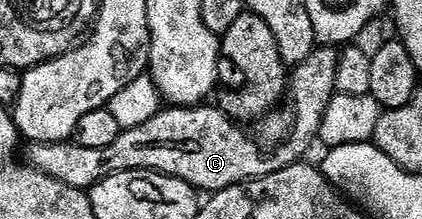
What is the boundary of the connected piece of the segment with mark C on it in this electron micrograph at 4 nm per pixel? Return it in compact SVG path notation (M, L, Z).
M317 45L310 56L306 56L306 60L299 62L291 71L286 98L292 101L292 114L281 109L269 113L262 122L264 138L270 145L276 146L284 141L284 146L278 147L272 158L260 158L259 144L248 138L243 125L221 112L219 105L201 104L161 108L154 117L146 120L146 124L121 130L118 140L113 140L106 148L82 148L71 141L33 142L27 147L27 165L70 188L85 192L91 191L102 180L127 170L156 170L159 174L181 178L200 192L225 190L250 178L273 174L301 161L304 153L311 148L312 141L317 141L322 116L337 93L339 59L339 53L333 47Z

